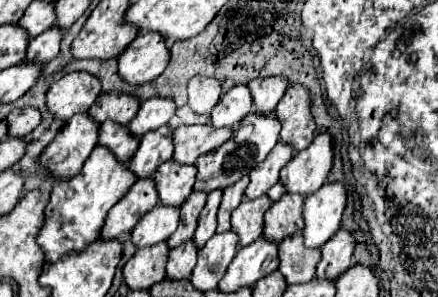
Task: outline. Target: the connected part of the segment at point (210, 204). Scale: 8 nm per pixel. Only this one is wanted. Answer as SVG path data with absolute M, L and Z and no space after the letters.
M214 189L208 195L206 207L202 209L200 219L198 219L198 229L194 233L194 241L198 247L202 247L216 233L216 211L218 211L220 201L222 201L222 189Z

